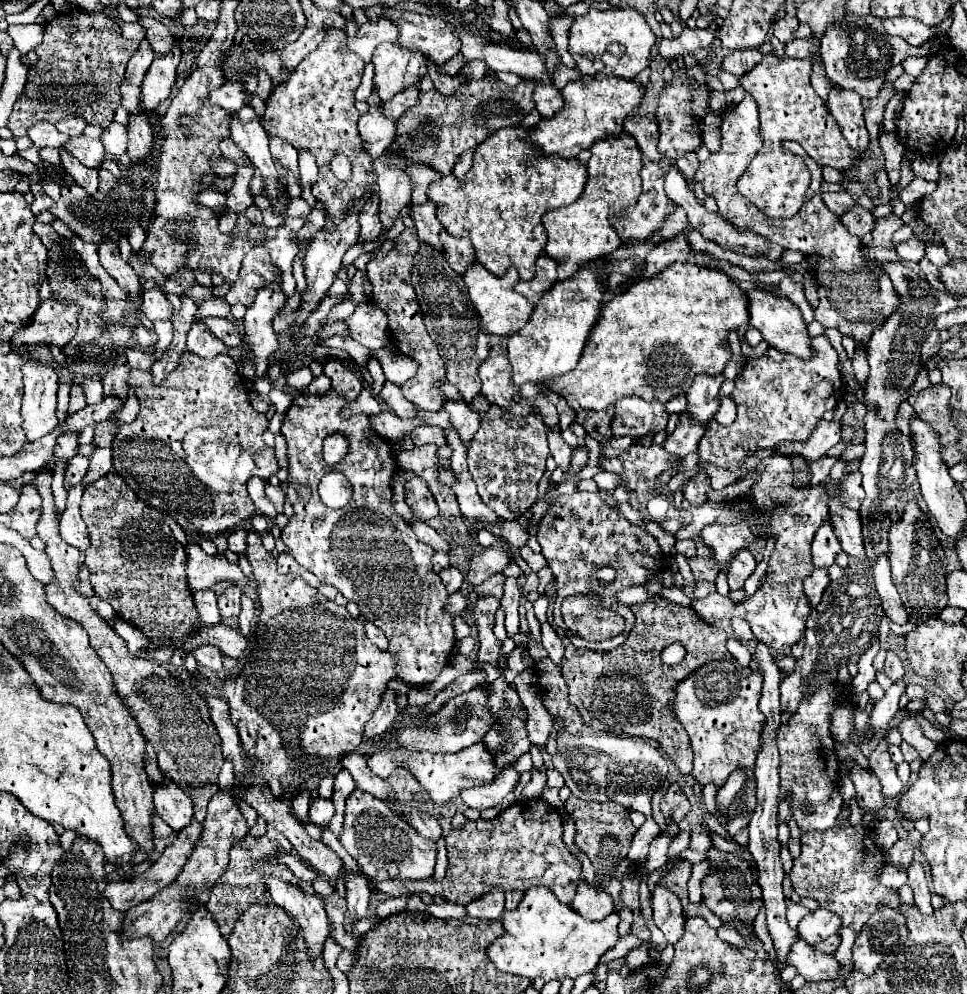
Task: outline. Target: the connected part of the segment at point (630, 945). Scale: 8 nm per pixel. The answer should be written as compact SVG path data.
M629 934L629 936L625 936L625 938L621 938L603 958L601 958L601 962L603 964L607 964L607 962L611 962L611 960L619 960L619 958L625 958L633 948L637 948L637 946L643 946L643 940L641 938L637 938L637 936L633 936L633 934Z

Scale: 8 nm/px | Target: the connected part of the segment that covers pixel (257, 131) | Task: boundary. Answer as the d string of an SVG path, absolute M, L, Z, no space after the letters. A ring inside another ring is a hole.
M229 114L229 132L231 140L247 154L247 158L255 164L257 170L263 174L265 192L275 208L275 212L285 214L287 204L285 198L277 190L277 170L269 152L269 138L261 126L261 122L241 122L237 114Z

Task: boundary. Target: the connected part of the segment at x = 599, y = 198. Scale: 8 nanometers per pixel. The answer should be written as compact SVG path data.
M623 132L619 138L597 140L591 146L591 158L587 162L587 184L579 200L569 206L555 208L543 216L543 226L549 236L545 246L547 256L557 262L573 262L583 266L615 252L621 246L621 240L607 216L637 204L641 194L641 166L641 150L631 134Z

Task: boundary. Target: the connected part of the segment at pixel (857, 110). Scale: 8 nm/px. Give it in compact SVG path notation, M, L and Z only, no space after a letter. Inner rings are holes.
M831 88L827 96L827 106L831 114L835 116L837 124L841 126L841 132L845 140L855 150L865 150L869 146L869 134L863 122L863 106L861 96L853 94L851 90L843 88Z

